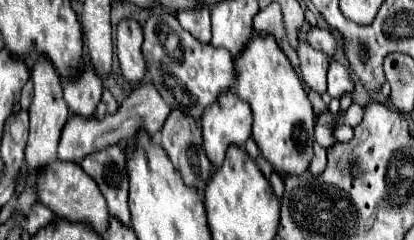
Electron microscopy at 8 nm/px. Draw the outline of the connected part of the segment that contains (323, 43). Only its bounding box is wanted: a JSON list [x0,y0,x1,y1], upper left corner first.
[307,22,337,56]

